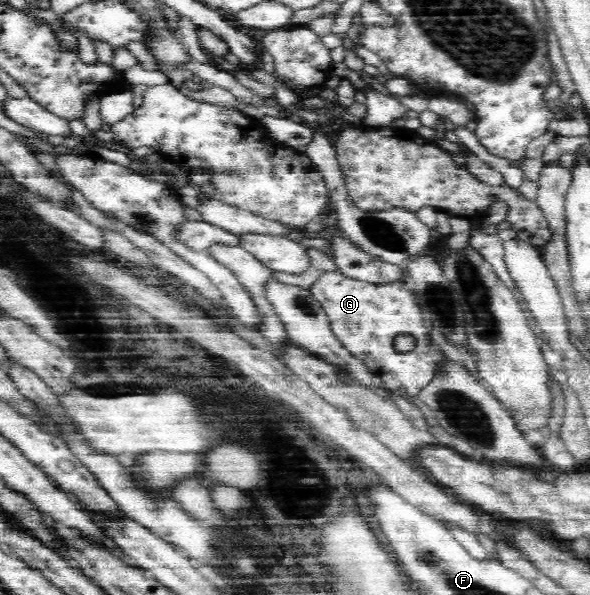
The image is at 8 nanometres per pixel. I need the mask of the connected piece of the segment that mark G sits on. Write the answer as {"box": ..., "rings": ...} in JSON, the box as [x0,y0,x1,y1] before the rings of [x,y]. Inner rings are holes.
{"box":[310,269,437,396],"rings":[[[339,269],[325,272],[310,288],[329,315],[335,336],[355,356],[367,360],[369,368],[381,375],[387,388],[402,390],[407,396],[418,394],[434,376],[437,349],[429,343],[429,332],[414,300],[415,293],[409,288],[352,279]],[[398,336],[413,338],[413,348],[397,350],[394,344]]]}

